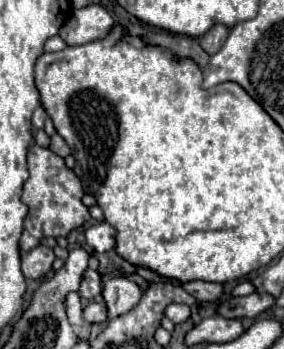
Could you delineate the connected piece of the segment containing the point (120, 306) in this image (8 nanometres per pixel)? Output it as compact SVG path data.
M101 276L101 284L109 318L129 312L141 300L141 288L123 276Z

